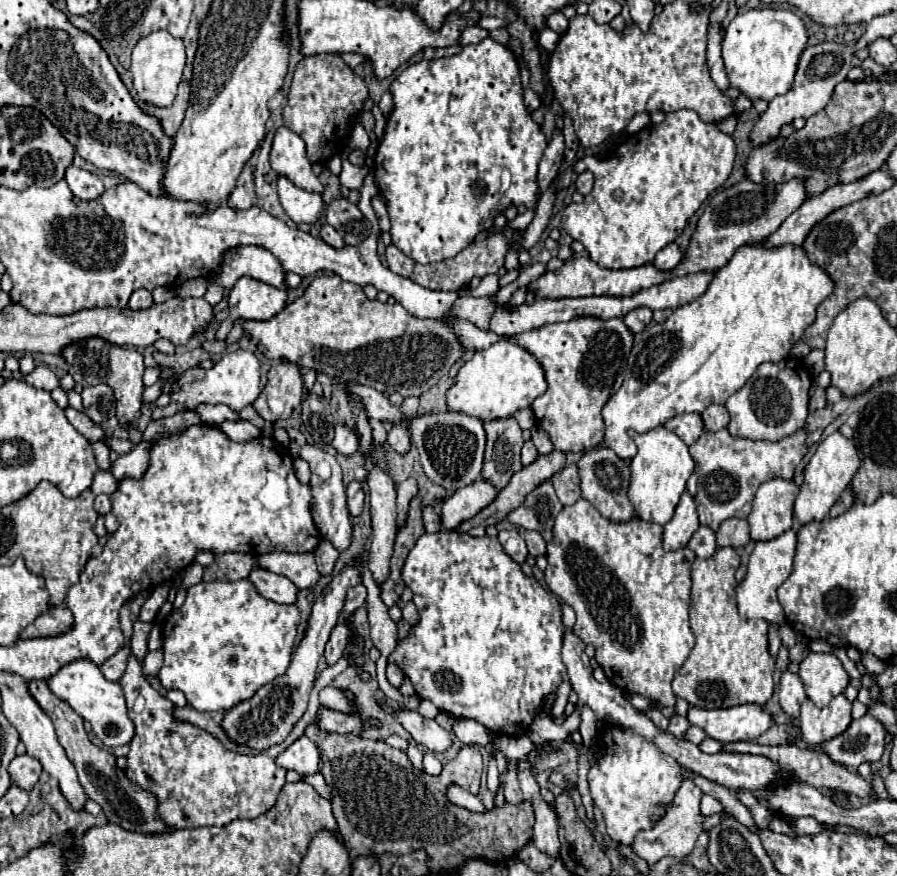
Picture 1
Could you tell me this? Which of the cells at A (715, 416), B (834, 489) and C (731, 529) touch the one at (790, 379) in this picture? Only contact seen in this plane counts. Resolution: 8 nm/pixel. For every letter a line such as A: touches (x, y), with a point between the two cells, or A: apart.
A: touches (729, 415)
B: apart
C: apart

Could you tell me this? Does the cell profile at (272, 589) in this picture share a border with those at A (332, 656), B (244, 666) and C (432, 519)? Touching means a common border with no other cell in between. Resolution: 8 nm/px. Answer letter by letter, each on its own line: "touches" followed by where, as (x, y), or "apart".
A: apart
B: touches (265, 597)
C: apart

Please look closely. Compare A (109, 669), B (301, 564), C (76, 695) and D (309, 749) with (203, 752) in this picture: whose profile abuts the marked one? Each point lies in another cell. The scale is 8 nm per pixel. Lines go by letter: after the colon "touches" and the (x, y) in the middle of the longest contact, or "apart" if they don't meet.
A: touches (125, 668)
B: apart
C: touches (127, 712)
D: touches (280, 765)

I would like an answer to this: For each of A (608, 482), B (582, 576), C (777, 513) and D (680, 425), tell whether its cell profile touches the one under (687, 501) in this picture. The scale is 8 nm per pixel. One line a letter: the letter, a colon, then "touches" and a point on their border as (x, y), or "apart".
A: apart
B: touches (663, 544)
C: apart
D: apart

